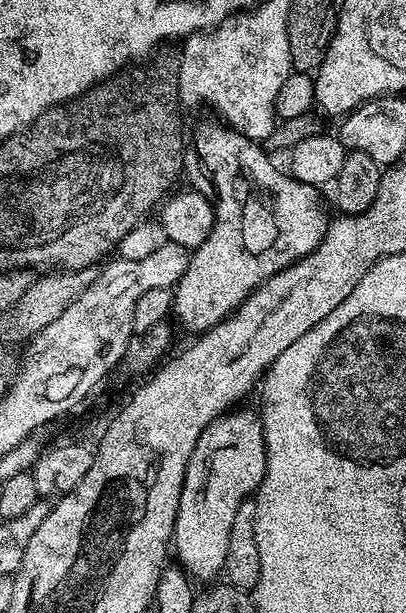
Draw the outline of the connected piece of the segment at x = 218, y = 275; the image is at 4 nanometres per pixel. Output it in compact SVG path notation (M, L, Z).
M215 122L216 124L200 124L196 128L196 133L190 136L190 147L184 153L184 170L183 175L188 176L191 191L201 192L205 198L212 203L214 210L214 226L210 230L210 234L206 238L206 242L202 242L202 246L191 249L188 257L188 265L186 266L186 274L182 274L182 278L176 285L172 294L172 316L177 320L186 331L191 334L199 334L208 332L218 322L225 320L231 312L236 311L236 307L248 297L254 289L269 280L274 274L278 274L282 270L286 270L294 262L298 262L306 254L310 254L318 246L318 242L322 242L322 238L326 234L330 223L330 215L324 209L324 200L320 197L321 189L315 184L307 184L306 182L298 182L287 171L279 172L271 155L257 141L252 140L249 136L243 136L241 132L235 132L233 128L229 128L223 122Z

